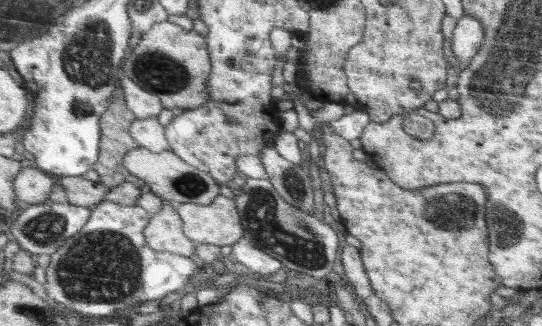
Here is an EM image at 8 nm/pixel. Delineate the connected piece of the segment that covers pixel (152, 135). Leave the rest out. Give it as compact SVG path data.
M155 116L145 119L135 118L135 121L131 123L129 134L133 140L138 142L139 146L153 153L169 150L164 127Z

